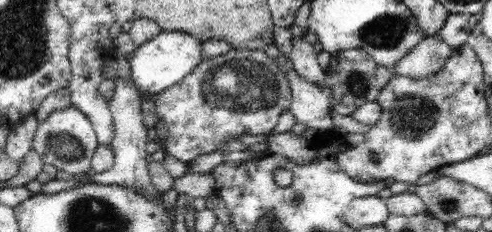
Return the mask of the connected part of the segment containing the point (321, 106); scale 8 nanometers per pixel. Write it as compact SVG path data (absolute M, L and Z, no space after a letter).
M287 69L285 72L292 86L290 111L298 123L307 125L308 129L316 129L319 133L334 130L329 92L304 79L294 69Z

